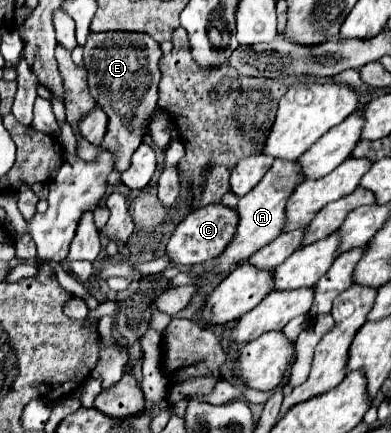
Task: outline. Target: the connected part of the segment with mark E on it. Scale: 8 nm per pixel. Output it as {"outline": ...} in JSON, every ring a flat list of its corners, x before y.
{"outline":[[105,31,89,33,85,43,83,63,89,71,89,89,97,99,101,109,109,115,107,135,99,147,77,139,77,155,81,159,95,159,99,151,115,151,115,169,121,173,131,167,131,155,145,139,143,123,147,123,153,109,157,109,157,85,161,79,159,71,161,49,145,33,123,33,123,31]]}

